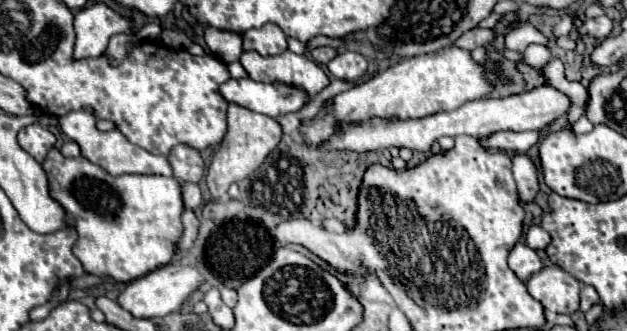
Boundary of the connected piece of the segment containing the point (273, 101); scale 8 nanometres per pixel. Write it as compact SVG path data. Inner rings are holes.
M230 78L228 82L218 86L218 92L228 104L266 114L270 118L296 112L308 102L304 92L300 92L298 88L284 88L284 84L264 84L252 78Z

